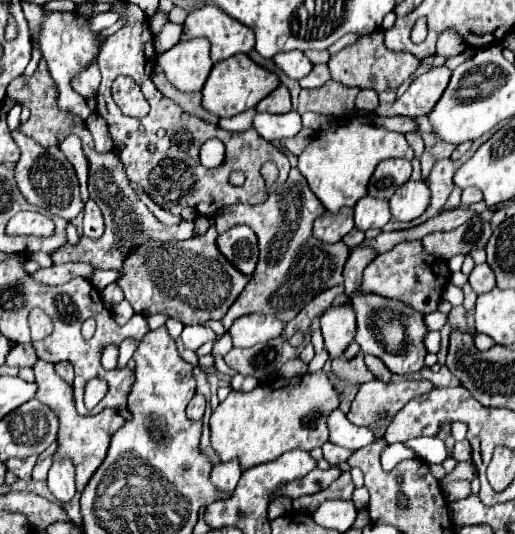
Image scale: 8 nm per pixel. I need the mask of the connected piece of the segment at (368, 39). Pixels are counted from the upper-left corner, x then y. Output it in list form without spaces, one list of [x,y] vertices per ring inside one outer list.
[[[379,30],[379,32],[363,36],[353,46],[347,46],[347,48],[339,50],[337,54],[333,54],[327,66],[329,66],[335,82],[341,82],[349,88],[371,88],[375,92],[383,92],[387,88],[399,88],[403,84],[403,80],[407,80],[421,66],[421,60],[407,52],[389,50],[383,44],[383,32]]]

